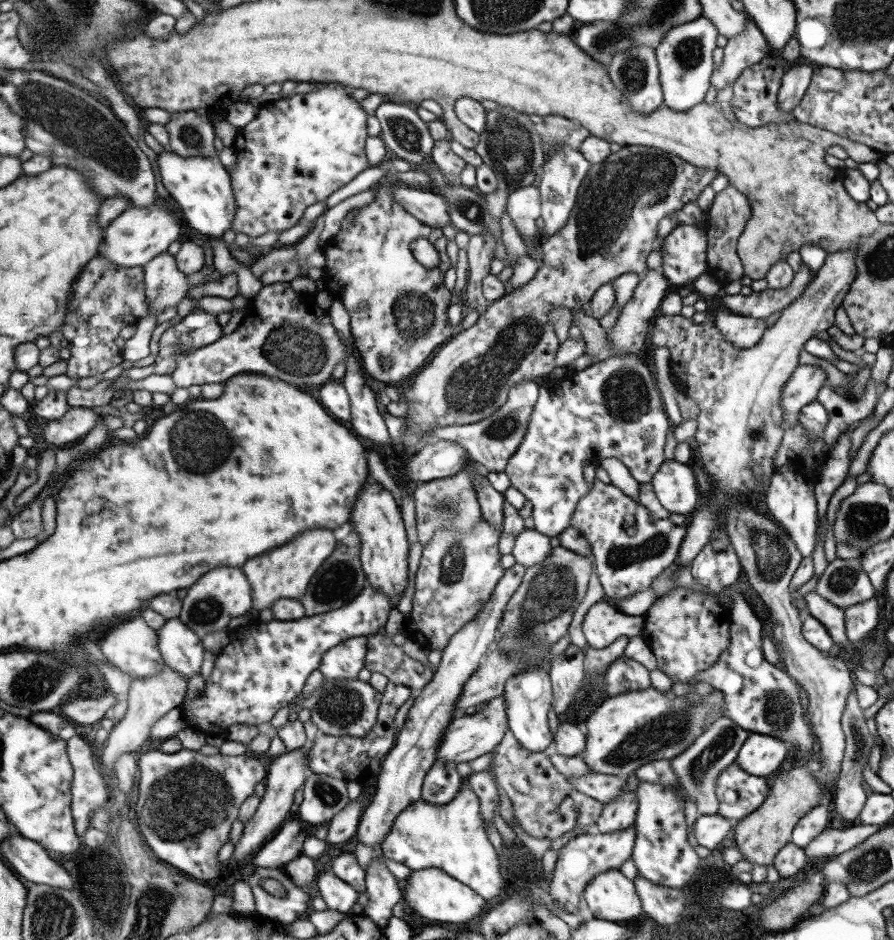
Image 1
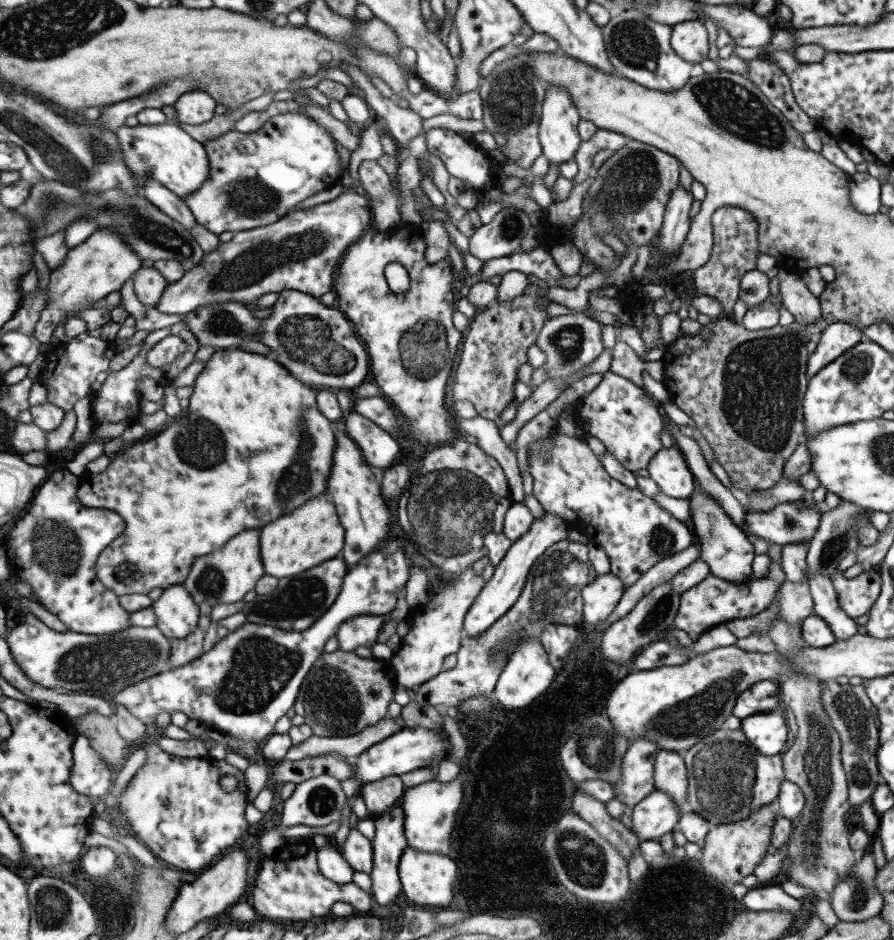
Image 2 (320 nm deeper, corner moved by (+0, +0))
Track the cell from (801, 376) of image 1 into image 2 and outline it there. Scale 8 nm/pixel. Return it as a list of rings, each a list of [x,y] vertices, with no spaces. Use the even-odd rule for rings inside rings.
[[[847,323],[828,324],[820,333],[819,343],[807,359],[806,374],[809,376],[864,339],[860,328]]]

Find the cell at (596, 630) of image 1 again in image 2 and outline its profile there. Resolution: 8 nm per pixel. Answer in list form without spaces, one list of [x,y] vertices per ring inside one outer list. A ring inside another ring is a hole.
[[[611,572],[597,575],[595,580],[580,592],[584,626],[589,629],[607,620],[607,616],[613,612],[623,592],[621,581],[617,580]]]

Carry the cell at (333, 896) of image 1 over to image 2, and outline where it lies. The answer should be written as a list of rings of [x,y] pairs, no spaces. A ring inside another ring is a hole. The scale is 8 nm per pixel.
[[[330,844],[317,848],[316,865],[318,871],[334,883],[345,884],[351,881],[351,874],[354,870],[341,856],[336,845]]]

